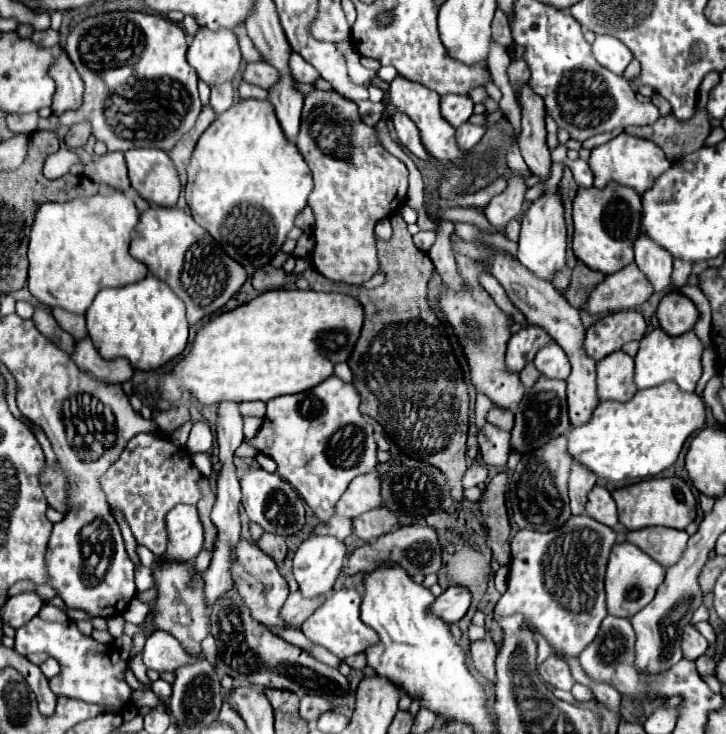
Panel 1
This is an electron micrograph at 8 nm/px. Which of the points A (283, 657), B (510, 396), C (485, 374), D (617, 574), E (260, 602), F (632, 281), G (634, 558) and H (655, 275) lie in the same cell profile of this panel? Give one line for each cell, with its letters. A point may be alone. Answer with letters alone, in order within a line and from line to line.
A
B C
D G
E
F
H

